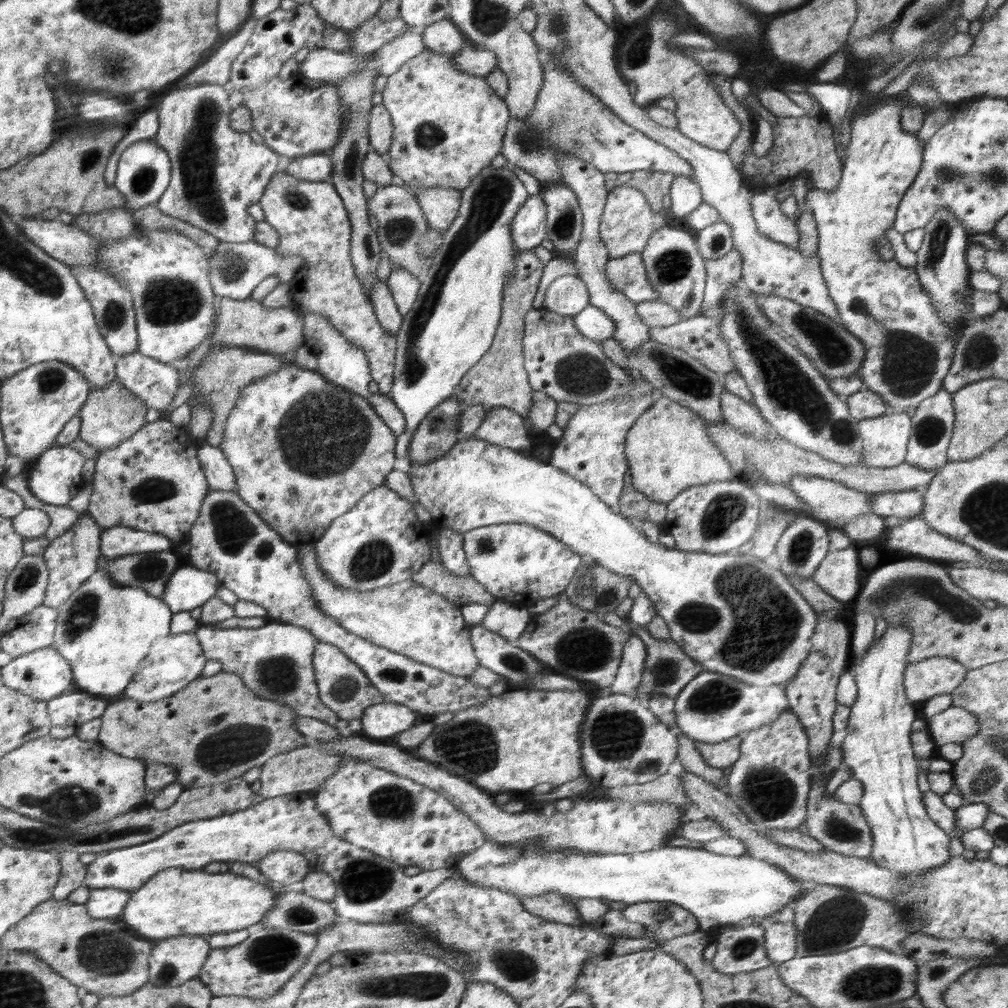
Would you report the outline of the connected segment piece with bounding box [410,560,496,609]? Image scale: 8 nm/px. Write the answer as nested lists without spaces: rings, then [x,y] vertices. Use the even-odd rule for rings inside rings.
[[[429,560],[410,580],[441,594],[460,609],[472,602],[492,605],[496,601],[472,575],[456,576],[437,560]]]

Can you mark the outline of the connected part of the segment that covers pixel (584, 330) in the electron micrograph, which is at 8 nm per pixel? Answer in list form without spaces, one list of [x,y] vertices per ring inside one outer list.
[[[590,305],[575,314],[573,322],[580,334],[598,341],[610,339],[615,329],[615,322],[603,310]]]

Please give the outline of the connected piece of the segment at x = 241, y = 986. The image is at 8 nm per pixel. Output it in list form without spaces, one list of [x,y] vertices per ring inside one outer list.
[[[260,923],[248,927],[248,938],[236,946],[211,950],[198,977],[214,996],[268,998],[283,989],[315,952],[318,934],[268,928]]]

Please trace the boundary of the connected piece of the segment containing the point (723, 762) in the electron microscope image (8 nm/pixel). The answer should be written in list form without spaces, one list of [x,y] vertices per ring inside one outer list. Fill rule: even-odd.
[[[736,735],[720,743],[694,742],[696,750],[702,755],[704,762],[712,768],[725,769],[732,767],[740,756],[740,744],[743,735]]]

